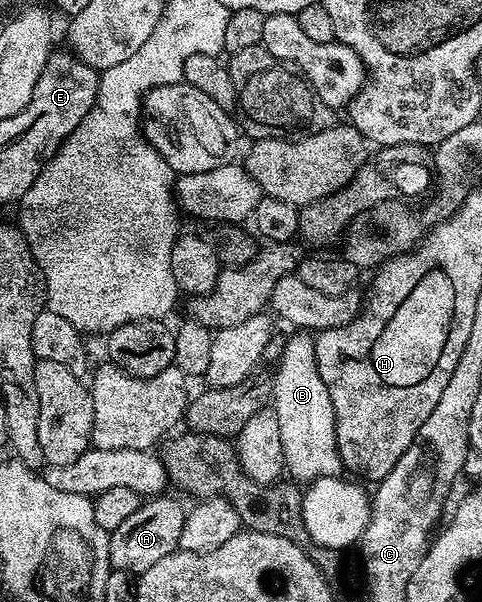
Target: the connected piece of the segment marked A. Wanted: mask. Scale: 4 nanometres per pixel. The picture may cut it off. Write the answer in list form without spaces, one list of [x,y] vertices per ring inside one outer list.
[[[159,495],[154,499],[144,500],[133,515],[129,515],[116,529],[110,530],[109,559],[112,570],[120,569],[126,573],[138,575],[149,571],[153,563],[165,559],[165,555],[174,553],[180,548],[179,540],[185,509],[173,498],[167,496]]]

